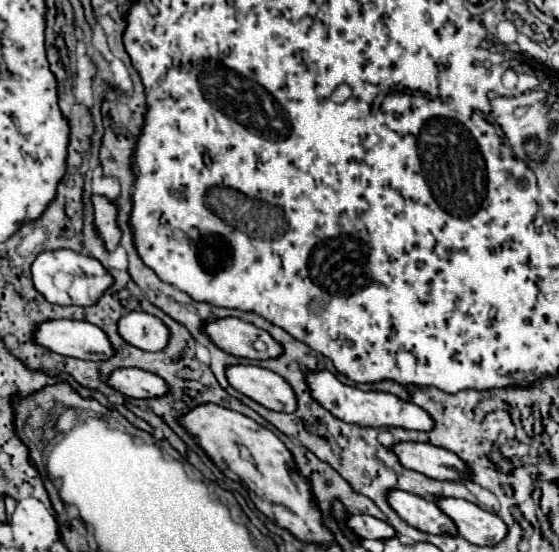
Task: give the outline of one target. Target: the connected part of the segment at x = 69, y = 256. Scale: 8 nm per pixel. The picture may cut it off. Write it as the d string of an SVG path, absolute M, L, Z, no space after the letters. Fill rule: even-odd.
M74 250L42 252L32 264L32 280L36 290L52 304L60 306L92 306L114 284L112 274L92 256L84 256Z

